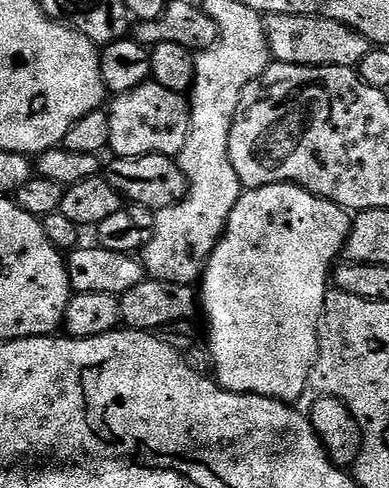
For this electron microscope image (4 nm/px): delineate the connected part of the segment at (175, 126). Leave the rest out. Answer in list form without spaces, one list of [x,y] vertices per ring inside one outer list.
[[[152,81],[139,85],[122,95],[113,95],[113,104],[107,107],[111,121],[111,137],[108,150],[116,158],[130,159],[144,155],[168,155],[176,157],[187,145],[189,133],[193,129],[193,109],[190,100],[179,93],[171,93],[171,89],[163,89],[163,85]]]

